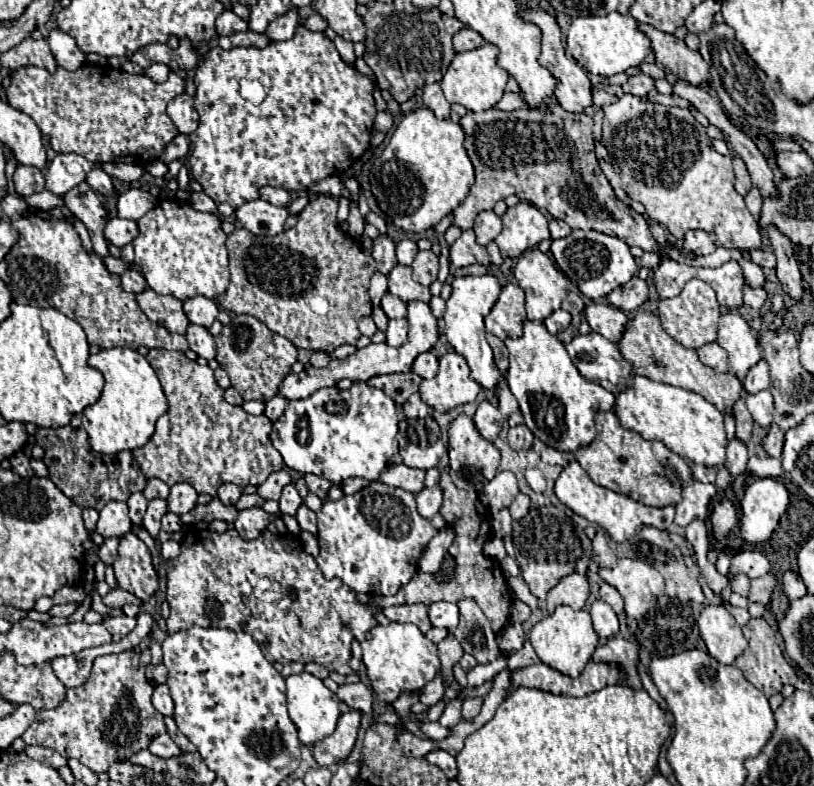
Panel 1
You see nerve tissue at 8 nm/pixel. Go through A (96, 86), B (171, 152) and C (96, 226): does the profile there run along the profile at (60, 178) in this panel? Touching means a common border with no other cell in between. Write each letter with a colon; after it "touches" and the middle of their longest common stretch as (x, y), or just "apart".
A: touches (79, 154)
B: apart
C: touches (72, 188)

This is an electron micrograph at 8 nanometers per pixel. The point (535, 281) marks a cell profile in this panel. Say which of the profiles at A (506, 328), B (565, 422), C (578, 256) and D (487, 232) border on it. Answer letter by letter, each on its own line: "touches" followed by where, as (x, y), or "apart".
A: touches (524, 295)
B: touches (534, 320)
C: touches (558, 267)
D: apart

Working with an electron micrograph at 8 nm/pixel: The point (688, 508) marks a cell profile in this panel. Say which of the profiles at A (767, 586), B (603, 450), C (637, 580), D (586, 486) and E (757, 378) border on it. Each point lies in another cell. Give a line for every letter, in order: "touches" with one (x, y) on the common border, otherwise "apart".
A: apart
B: touches (681, 492)
C: apart
D: touches (674, 515)
E: apart

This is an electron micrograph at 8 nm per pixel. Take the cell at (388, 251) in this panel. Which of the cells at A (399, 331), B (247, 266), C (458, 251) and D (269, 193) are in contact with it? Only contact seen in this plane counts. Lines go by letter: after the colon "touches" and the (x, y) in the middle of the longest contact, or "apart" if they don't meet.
A: apart
B: touches (373, 259)
C: apart
D: apart

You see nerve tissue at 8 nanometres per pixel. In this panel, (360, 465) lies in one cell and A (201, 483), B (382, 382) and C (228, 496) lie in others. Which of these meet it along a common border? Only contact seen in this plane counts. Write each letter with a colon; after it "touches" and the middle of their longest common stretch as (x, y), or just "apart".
A: touches (276, 448)
B: touches (385, 393)
C: apart

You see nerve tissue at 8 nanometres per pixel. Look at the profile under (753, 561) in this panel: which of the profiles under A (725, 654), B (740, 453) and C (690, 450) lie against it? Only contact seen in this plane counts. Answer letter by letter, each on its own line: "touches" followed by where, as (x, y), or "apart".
A: apart
B: apart
C: apart

